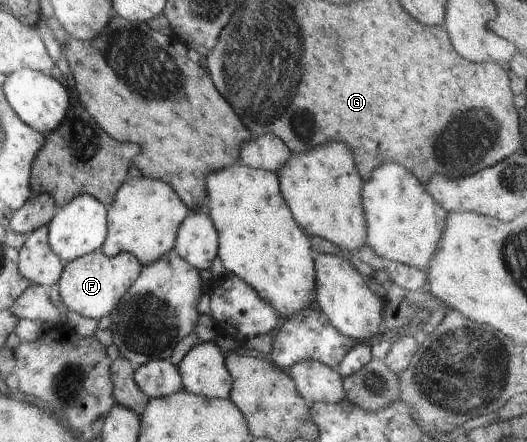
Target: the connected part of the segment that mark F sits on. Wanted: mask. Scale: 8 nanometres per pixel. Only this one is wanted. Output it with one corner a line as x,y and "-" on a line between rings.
101,249
64,263
60,279
58,280
63,305
68,310
75,311
84,317
100,320
104,315
112,313
112,310
119,304
127,289
138,279
142,268
143,265
139,262
139,259
132,253
120,252
116,257
109,258
104,255

